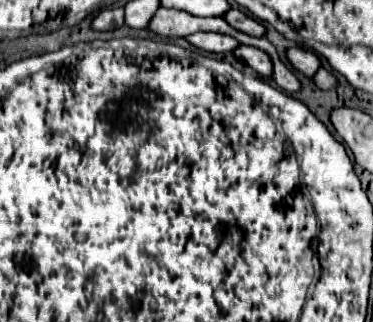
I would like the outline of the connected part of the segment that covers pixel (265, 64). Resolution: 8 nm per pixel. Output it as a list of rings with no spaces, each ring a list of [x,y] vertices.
[[[241,45],[235,49],[235,57],[243,59],[251,69],[255,69],[261,77],[271,77],[273,75],[273,63],[269,59],[269,55],[261,49],[255,49],[255,47],[247,47],[247,45]]]

